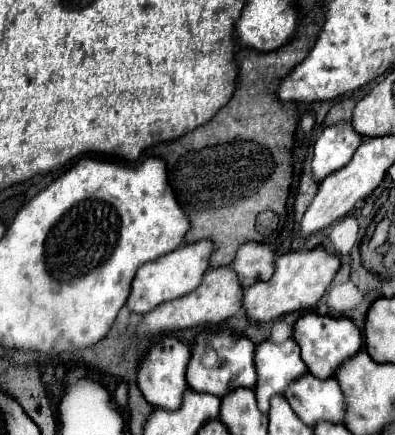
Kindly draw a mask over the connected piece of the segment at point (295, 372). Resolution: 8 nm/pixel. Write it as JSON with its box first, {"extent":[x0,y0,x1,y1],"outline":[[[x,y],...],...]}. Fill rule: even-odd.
{"extent":[255,339,307,413],"outline":[[[295,339],[283,343],[263,341],[255,351],[255,367],[259,385],[255,387],[259,411],[269,413],[271,397],[285,395],[287,387],[307,373],[307,365],[299,355]]]}

